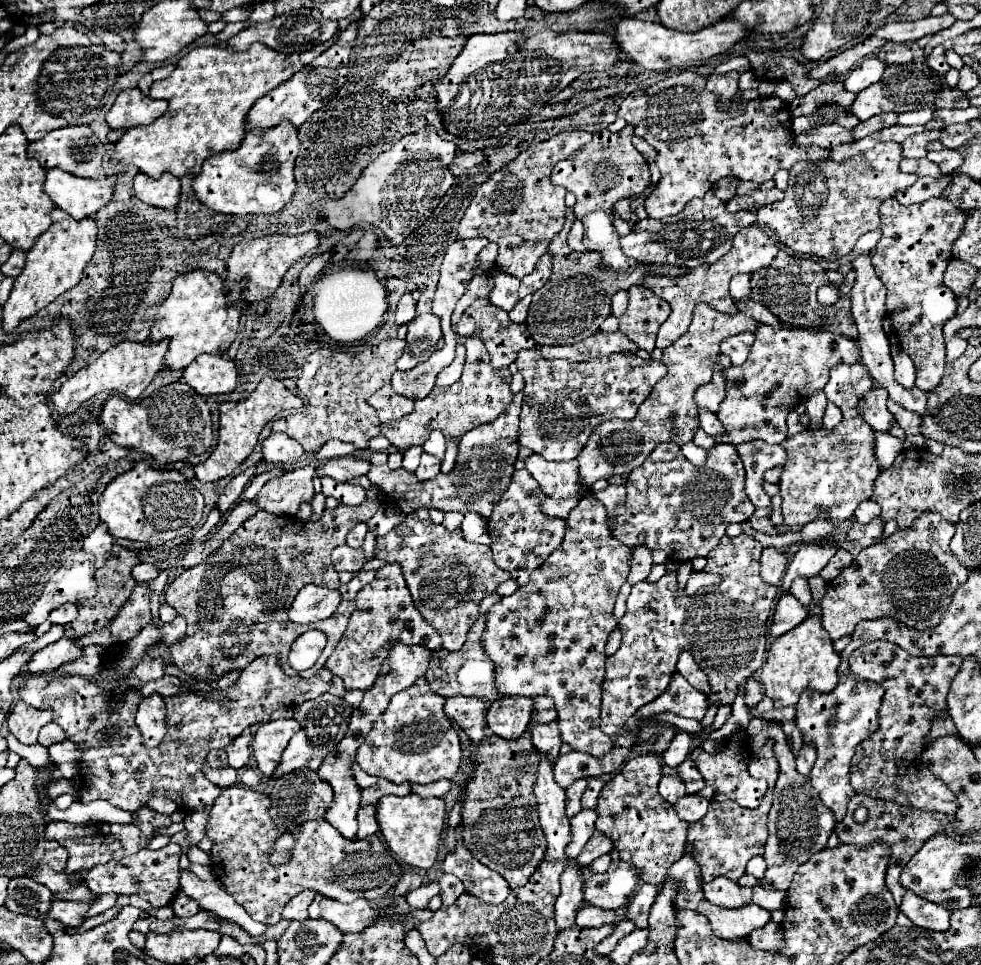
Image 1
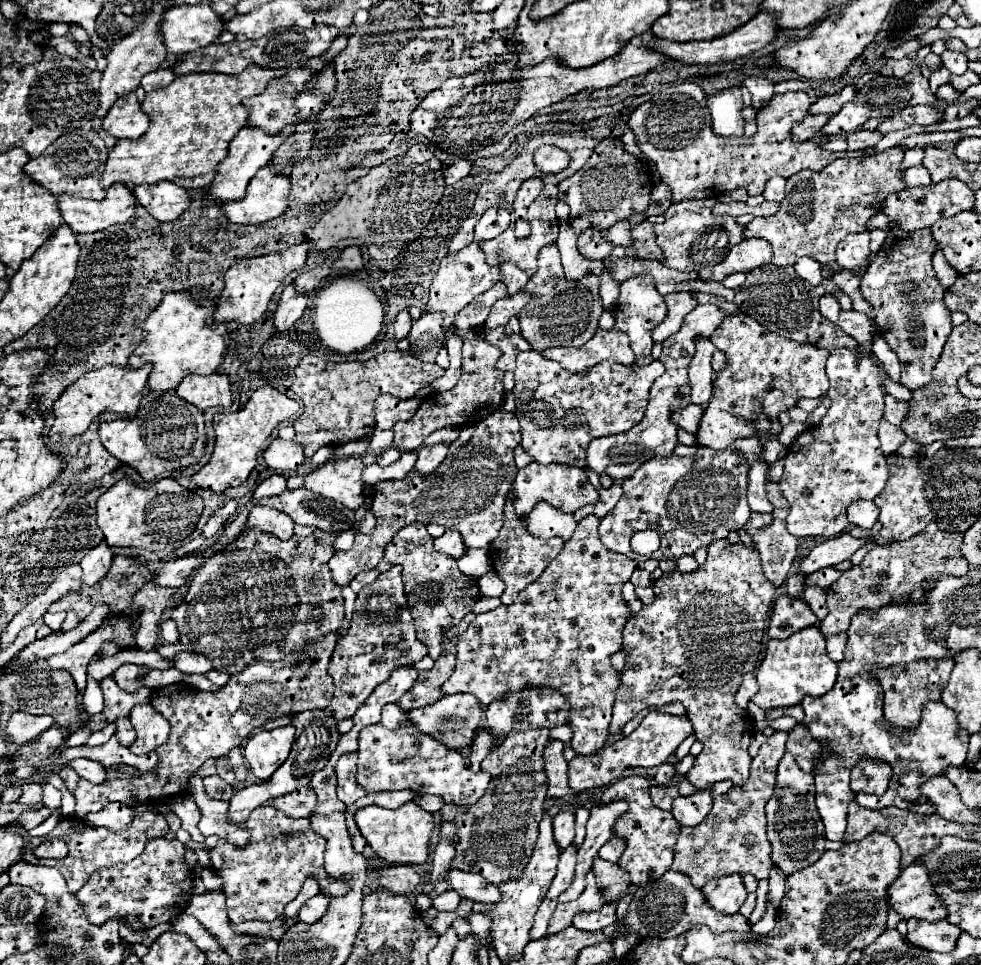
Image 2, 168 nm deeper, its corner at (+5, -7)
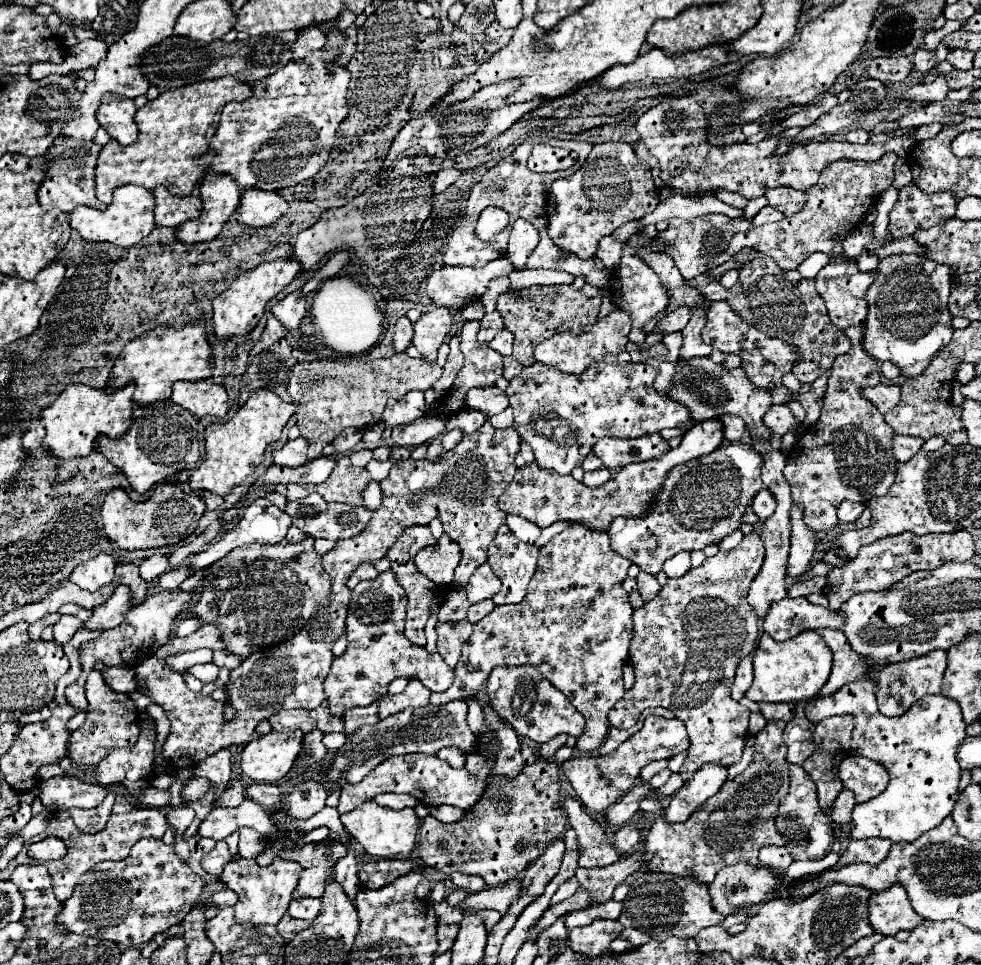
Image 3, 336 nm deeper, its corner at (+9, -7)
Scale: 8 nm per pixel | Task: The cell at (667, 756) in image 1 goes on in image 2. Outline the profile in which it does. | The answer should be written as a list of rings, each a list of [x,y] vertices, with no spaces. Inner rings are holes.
[[[665,762],[665,764],[661,764],[661,766],[657,768],[655,782],[657,782],[657,784],[667,786],[667,784],[669,784],[669,780],[671,780],[673,776],[675,776],[675,766],[673,766],[673,764],[669,764],[669,762]]]

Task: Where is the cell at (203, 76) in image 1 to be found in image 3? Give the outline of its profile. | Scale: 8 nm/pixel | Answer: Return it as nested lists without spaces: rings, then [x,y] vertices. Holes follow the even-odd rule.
[[[231,78],[203,80],[159,94],[157,100],[151,100],[137,110],[135,122],[139,126],[139,138],[133,144],[121,146],[117,140],[109,140],[101,148],[95,166],[97,198],[109,206],[113,190],[125,184],[145,188],[165,186],[175,196],[189,196],[195,190],[199,176],[203,176],[205,164],[203,160],[195,160],[195,156],[197,152],[203,152],[203,148],[209,148],[223,106],[231,101],[241,102],[249,96],[251,88]]]

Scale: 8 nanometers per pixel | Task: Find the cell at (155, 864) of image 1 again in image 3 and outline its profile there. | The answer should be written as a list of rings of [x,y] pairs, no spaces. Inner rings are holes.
[[[143,838],[121,862],[99,862],[85,872],[57,914],[59,926],[75,934],[111,940],[125,948],[141,946],[155,934],[181,924],[199,902],[205,880],[197,876],[163,840]]]

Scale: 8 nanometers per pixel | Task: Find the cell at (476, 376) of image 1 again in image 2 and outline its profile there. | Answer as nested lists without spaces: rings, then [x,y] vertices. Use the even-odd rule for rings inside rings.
[[[471,330],[469,334],[473,334],[473,336],[463,338],[463,374],[461,374],[461,380],[457,382],[457,386],[453,390],[435,392],[435,394],[425,396],[419,410],[415,412],[415,416],[411,420],[399,422],[393,426],[393,432],[395,432],[393,446],[397,450],[401,450],[401,452],[419,450],[423,446],[423,440],[431,432],[445,428],[445,426],[463,428],[463,426],[477,424],[479,420],[483,420],[491,412],[503,408],[503,402],[505,402],[503,372],[495,368],[495,362],[499,360],[499,348],[487,346],[487,342],[483,342],[475,330]]]

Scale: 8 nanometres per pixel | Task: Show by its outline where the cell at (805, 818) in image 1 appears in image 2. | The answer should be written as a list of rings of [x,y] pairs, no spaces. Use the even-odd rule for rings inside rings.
[[[785,752],[779,762],[777,784],[771,800],[765,806],[765,812],[767,812],[767,838],[773,846],[771,860],[785,876],[803,870],[821,858],[821,854],[825,852],[825,830],[823,820],[815,806],[813,776],[801,772],[799,766],[795,764],[795,758],[789,752]]]

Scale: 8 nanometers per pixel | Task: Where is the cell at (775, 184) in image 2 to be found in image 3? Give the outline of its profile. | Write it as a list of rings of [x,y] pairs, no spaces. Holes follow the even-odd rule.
[[[771,188],[771,190],[767,190],[765,196],[769,200],[769,206],[773,206],[775,210],[779,210],[785,216],[797,214],[807,202],[805,192],[799,192],[793,188]]]

